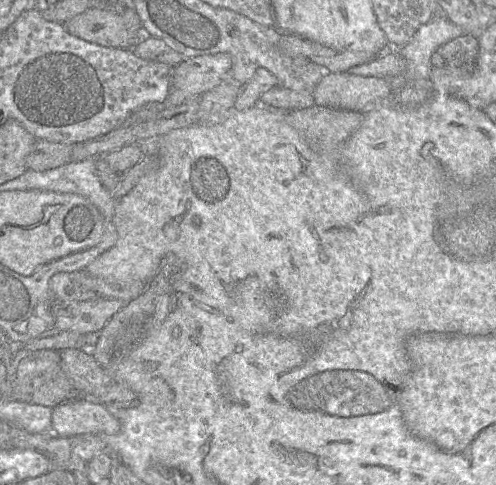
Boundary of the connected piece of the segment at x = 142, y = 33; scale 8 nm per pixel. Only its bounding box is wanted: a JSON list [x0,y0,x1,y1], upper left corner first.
[64,7,149,48]

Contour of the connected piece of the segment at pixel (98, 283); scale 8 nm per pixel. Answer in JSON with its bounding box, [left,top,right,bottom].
[49,269,128,334]

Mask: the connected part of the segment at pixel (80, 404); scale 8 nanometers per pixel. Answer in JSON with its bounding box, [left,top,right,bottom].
[50,397,121,437]

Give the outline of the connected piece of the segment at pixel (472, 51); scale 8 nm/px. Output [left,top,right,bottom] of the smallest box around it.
[432,35,479,76]

